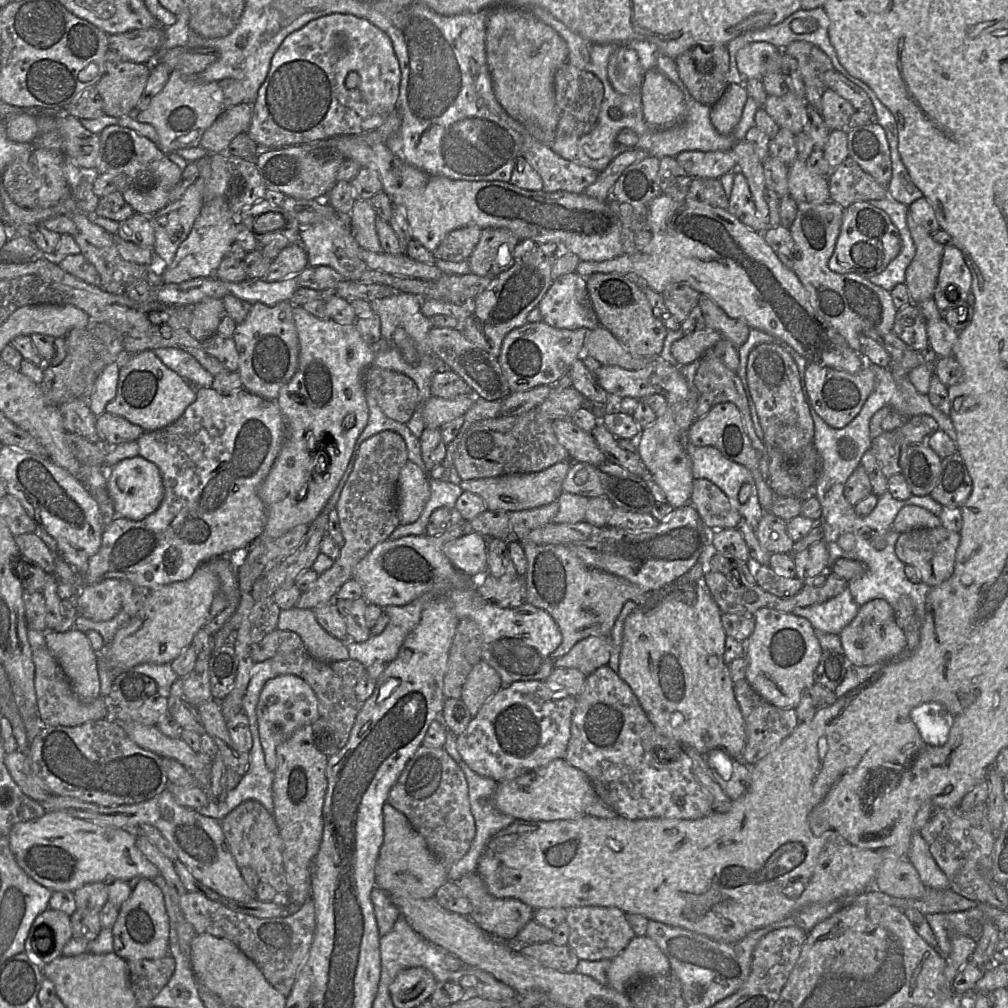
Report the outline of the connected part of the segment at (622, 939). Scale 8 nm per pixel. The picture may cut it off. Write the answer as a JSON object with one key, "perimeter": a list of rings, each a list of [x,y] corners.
{"perimeter":[[[585,906],[566,909],[565,922],[569,926],[568,945],[580,960],[612,960],[636,937],[626,914],[615,907]]]}

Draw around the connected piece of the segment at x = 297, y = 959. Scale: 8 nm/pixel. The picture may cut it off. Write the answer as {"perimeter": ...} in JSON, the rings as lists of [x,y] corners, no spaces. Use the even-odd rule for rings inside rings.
{"perimeter":[[[194,892],[181,896],[180,907],[197,934],[208,933],[232,941],[258,966],[275,989],[284,996],[289,995],[314,938],[316,913],[312,900],[307,901],[296,912],[276,918],[258,918],[240,913]]]}

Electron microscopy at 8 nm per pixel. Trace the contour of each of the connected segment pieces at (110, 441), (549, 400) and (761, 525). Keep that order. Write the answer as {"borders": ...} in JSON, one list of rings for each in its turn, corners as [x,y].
{"borders":[[[[106,411],[97,417],[96,428],[100,442],[106,447],[137,441],[145,432],[142,427]]],[[[573,386],[570,388],[552,388],[548,397],[537,406],[538,412],[545,418],[570,419],[577,410],[584,408],[586,398]]],[[[765,512],[756,527],[761,547],[770,554],[789,554],[793,540],[787,533],[786,521],[771,512]]]]}

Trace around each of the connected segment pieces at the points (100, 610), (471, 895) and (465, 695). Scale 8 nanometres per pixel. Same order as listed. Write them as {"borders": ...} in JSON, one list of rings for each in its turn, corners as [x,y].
{"borders":[[[[119,579],[86,584],[75,598],[79,614],[96,622],[114,618],[122,609],[122,585]]],[[[477,872],[467,873],[455,883],[471,903],[469,918],[481,929],[504,941],[516,937],[522,928],[534,918],[535,910],[522,901],[514,898],[496,898],[491,895]]],[[[480,660],[470,671],[462,689],[461,699],[466,704],[472,717],[475,717],[483,704],[501,688],[499,674],[485,661]]]]}

